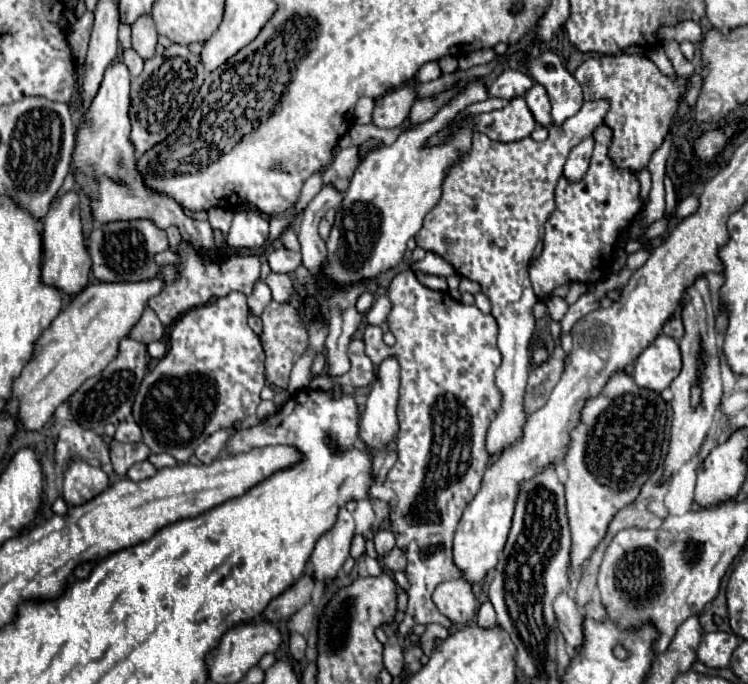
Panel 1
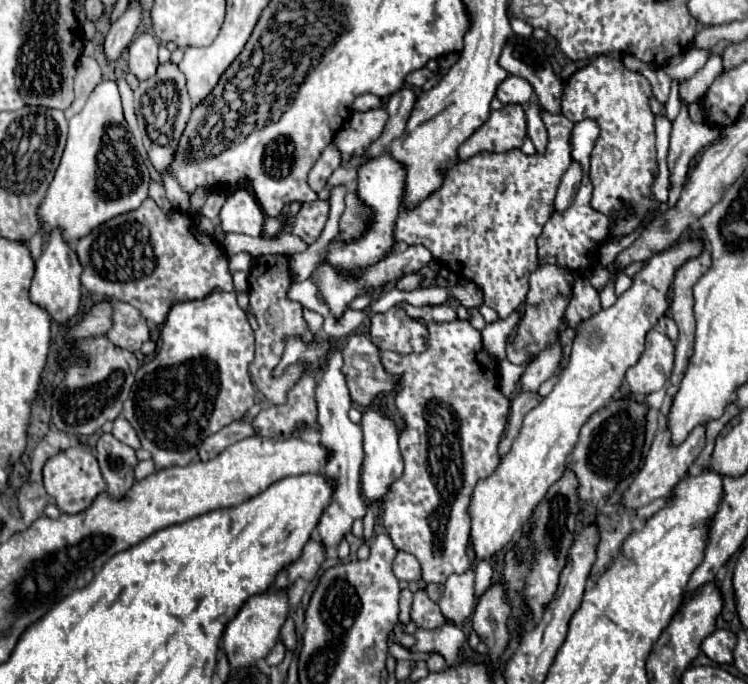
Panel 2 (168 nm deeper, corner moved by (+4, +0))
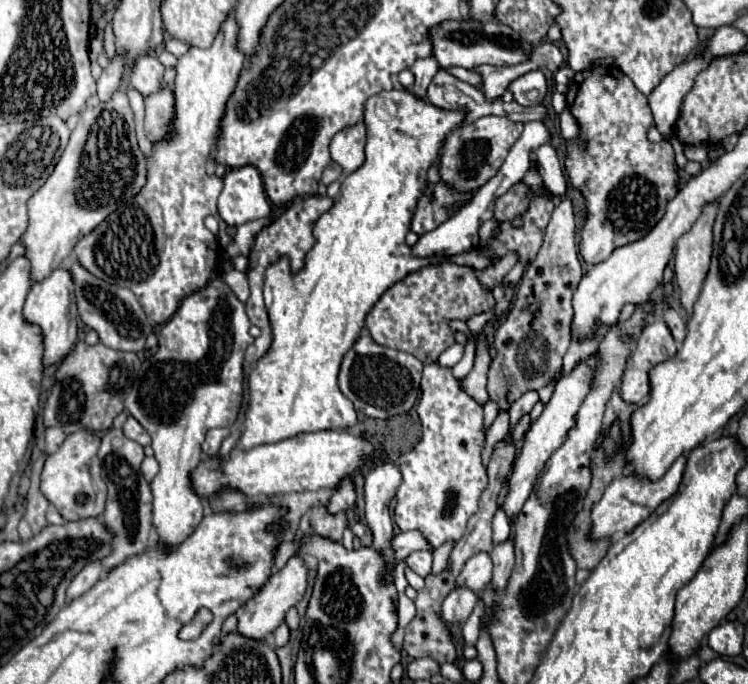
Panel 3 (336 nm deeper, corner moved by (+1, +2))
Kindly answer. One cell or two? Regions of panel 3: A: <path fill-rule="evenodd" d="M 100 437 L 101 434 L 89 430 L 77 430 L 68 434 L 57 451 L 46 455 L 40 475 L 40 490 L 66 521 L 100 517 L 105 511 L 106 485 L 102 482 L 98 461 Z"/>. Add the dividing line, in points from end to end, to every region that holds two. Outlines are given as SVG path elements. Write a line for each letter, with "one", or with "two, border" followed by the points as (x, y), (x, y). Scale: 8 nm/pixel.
A: one

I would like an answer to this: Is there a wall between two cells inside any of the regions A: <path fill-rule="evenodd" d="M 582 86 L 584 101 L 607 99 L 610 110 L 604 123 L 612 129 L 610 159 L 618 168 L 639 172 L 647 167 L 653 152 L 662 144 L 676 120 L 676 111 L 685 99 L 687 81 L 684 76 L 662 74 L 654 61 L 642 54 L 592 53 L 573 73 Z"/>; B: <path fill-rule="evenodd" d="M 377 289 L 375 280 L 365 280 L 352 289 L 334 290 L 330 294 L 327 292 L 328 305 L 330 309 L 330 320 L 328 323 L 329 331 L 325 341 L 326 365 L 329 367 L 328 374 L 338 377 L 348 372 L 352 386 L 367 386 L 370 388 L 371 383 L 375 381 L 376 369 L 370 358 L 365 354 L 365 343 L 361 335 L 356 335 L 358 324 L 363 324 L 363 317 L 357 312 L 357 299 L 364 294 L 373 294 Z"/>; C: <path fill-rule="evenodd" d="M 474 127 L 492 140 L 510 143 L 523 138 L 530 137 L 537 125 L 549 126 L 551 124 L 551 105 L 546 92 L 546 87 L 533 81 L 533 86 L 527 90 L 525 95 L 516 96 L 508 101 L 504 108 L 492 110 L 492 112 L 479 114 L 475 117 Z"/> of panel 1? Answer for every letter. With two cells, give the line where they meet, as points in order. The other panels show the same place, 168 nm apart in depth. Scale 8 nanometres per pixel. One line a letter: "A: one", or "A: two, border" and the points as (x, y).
A: one
B: two, border (356, 335), (349, 340), (346, 349), (346, 358), (349, 362), (348, 371)
C: two, border (523, 96), (525, 104), (537, 124)

